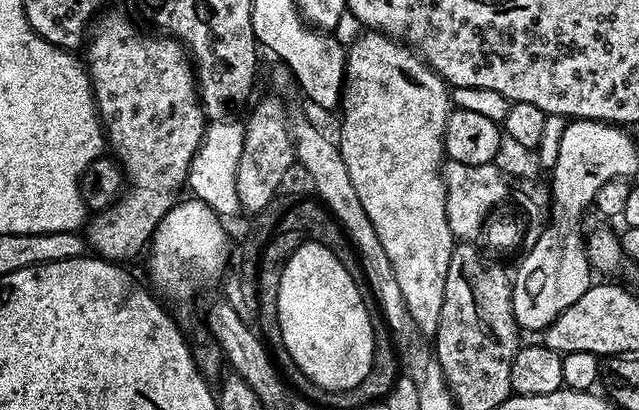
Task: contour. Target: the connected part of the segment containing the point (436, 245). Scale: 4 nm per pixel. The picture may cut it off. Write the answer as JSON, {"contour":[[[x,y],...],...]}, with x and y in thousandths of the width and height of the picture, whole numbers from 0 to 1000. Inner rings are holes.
{"contour":[[[587,76],[565,78],[543,112],[538,173],[538,288],[532,295],[529,351],[541,417],[548,417],[548,446],[554,446],[554,466],[560,466],[560,485],[567,485],[567,505],[573,505],[573,524],[579,524],[579,544],[585,544],[592,585],[617,651],[646,793],[659,815],[681,815],[692,768],[698,661],[710,605],[701,541],[701,468],[692,420],[698,390],[695,322],[701,280],[710,263],[703,210],[664,151],[659,132],[606,80]]]}

